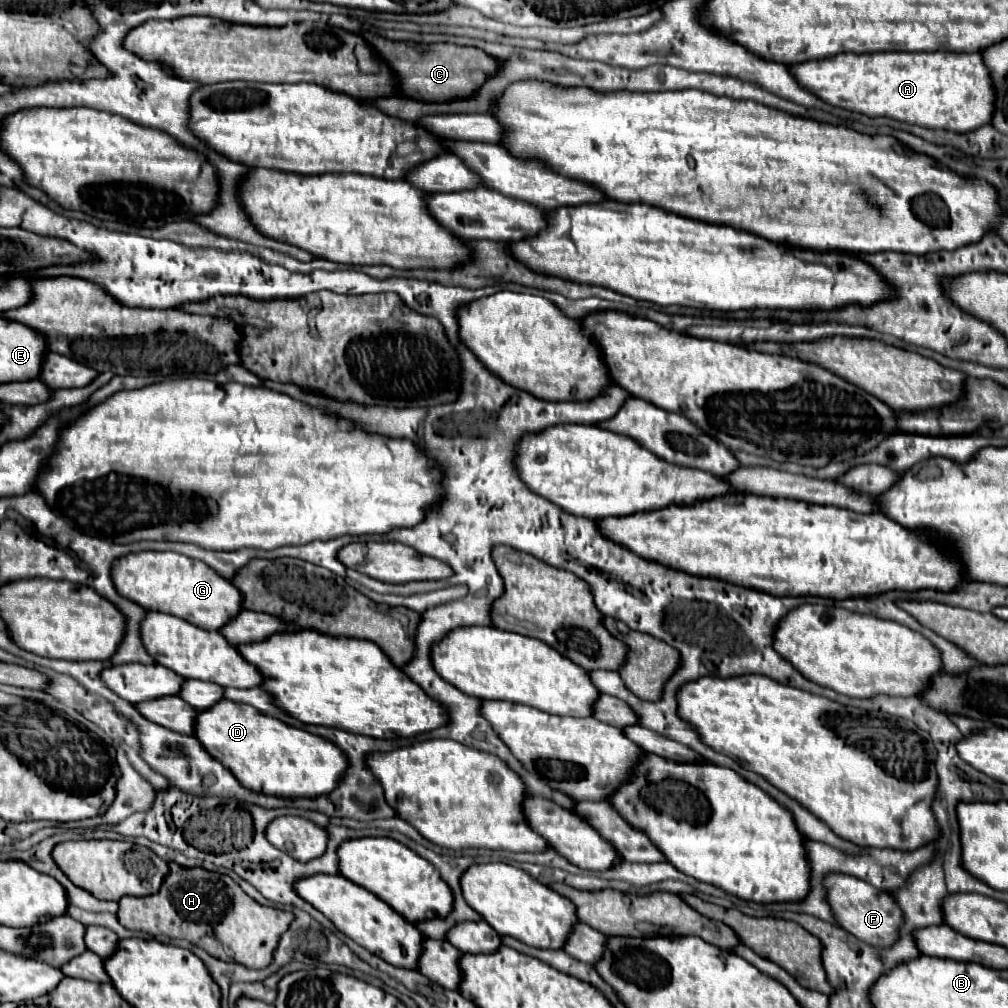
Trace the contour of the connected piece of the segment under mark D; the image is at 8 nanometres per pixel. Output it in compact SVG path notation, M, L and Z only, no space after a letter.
M221 700L213 708L199 712L197 716L197 726L195 726L195 736L199 742L205 746L213 758L229 766L229 770L235 774L235 778L249 790L263 792L263 794L273 794L273 796L287 796L287 798L315 798L321 794L329 794L337 788L337 782L345 776L347 770L347 756L343 750L339 750L333 742L309 734L305 730L293 728L273 716L267 716L259 712L253 706L231 702L231 700Z

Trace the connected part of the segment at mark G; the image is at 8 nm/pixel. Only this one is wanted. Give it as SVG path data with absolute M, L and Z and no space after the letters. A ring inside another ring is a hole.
M137 552L115 560L113 584L117 592L145 610L159 610L179 616L205 630L221 630L233 614L241 612L241 592L233 582L207 564L177 552Z

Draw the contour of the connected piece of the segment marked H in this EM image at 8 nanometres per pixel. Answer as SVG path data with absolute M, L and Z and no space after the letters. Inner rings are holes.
M171 862L169 868L171 872L163 880L163 886L157 894L145 898L125 896L119 900L117 918L127 930L145 932L151 936L167 936L173 940L183 938L201 948L201 922L221 922L219 930L215 930L217 924L211 926L213 932L209 932L209 938L203 940L205 948L213 948L221 958L229 958L247 968L261 970L273 962L273 950L277 948L281 934L289 928L289 922L293 922L293 912L261 906L227 874L205 868L183 868L175 862Z

